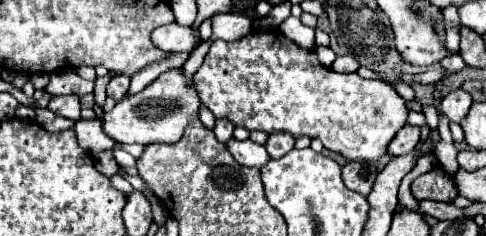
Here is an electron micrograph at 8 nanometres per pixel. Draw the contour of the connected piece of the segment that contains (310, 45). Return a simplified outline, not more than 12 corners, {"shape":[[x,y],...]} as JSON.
{"shape":[[289,18],[279,26],[297,46],[313,50],[315,30],[303,26],[299,18]]}

